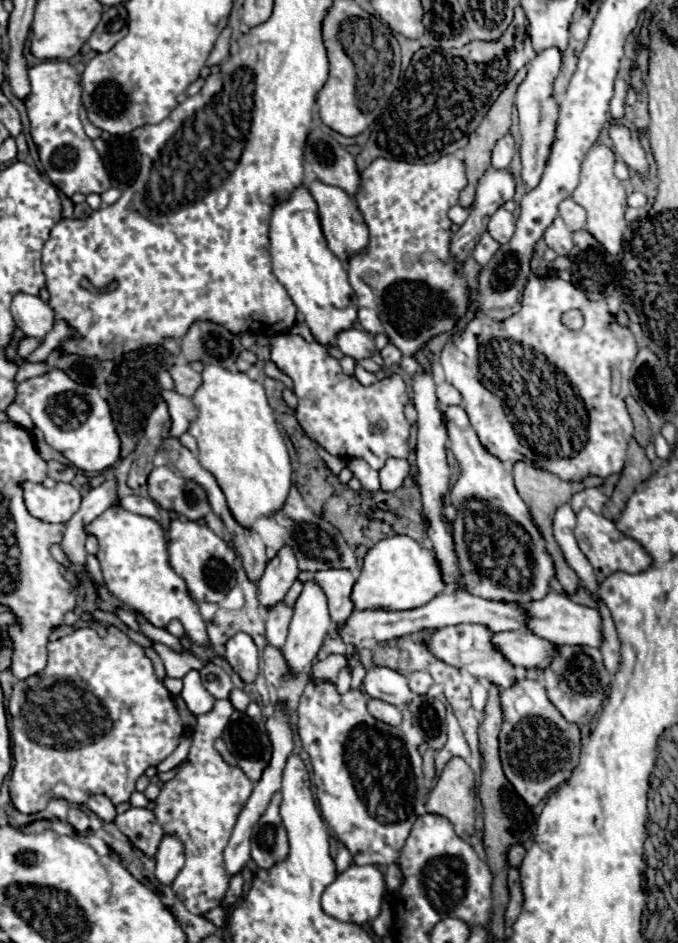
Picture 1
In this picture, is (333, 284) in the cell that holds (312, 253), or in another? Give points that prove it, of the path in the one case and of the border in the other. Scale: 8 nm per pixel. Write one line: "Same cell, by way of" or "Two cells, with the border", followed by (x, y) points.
Same cell, by way of (331, 274)

